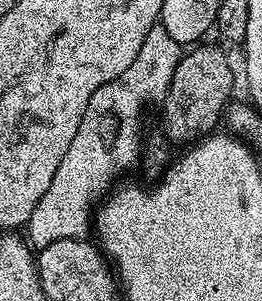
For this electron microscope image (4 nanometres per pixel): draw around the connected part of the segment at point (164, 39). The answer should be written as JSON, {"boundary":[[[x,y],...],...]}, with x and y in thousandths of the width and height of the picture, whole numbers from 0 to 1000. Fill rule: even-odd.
{"boundary":[[[595,83],[573,100],[565,123],[550,123],[550,150],[534,150],[519,203],[504,203],[504,216],[489,216],[489,229],[473,229],[473,243],[443,256],[443,269],[412,269],[412,282],[382,282],[382,296],[351,309],[351,336],[336,336],[336,362],[321,362],[321,389],[305,389],[305,429],[290,429],[275,485],[260,508],[244,508],[214,578],[198,585],[198,615],[183,615],[168,654],[137,668],[137,694],[122,694],[122,721],[99,738],[92,767],[118,824],[156,827],[168,814],[198,814],[198,801],[321,794],[347,777],[351,704],[393,658],[397,638],[439,605],[431,595],[447,581],[473,578],[496,551],[508,558],[531,538],[531,505],[550,465],[542,352],[553,342],[599,346],[634,319],[656,243],[672,243],[672,216],[698,179],[698,159],[641,116],[637,100]]]}

